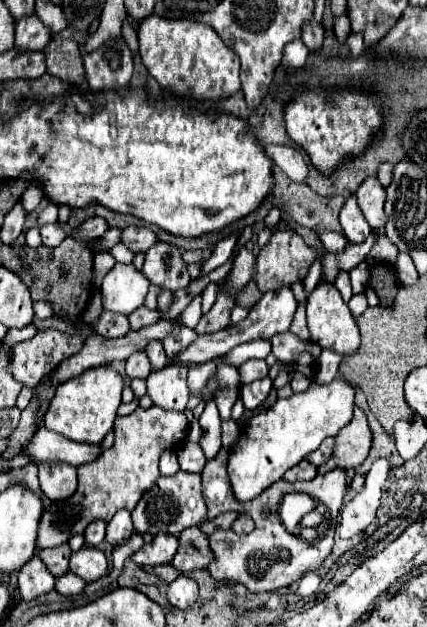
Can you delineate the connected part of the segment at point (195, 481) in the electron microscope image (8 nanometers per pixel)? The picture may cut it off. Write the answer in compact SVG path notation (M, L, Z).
M179 470L173 476L159 476L157 484L141 496L141 500L137 502L131 514L133 514L133 526L139 534L145 534L145 532L157 534L165 530L173 536L179 536L181 530L201 524L201 520L207 518L207 506L201 492L201 474Z

